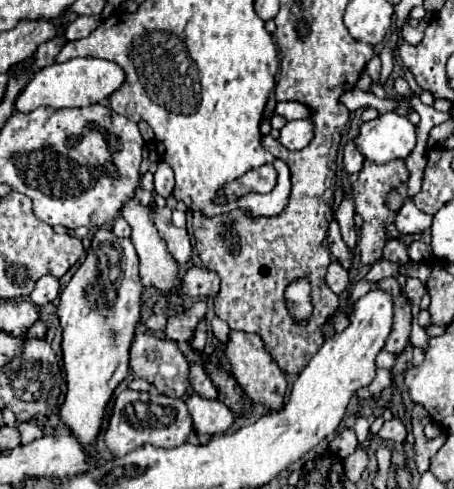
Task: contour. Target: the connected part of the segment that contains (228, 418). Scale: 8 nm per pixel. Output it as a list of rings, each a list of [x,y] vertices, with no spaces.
[[[188,393],[186,405],[194,417],[196,433],[208,433],[208,435],[224,433],[234,423],[230,409],[216,399],[206,399],[198,393]]]

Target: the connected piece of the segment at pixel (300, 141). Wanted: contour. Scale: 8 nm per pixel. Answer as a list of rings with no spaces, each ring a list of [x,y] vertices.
[[[296,119],[296,121],[288,121],[282,129],[280,129],[280,137],[278,141],[286,147],[286,149],[304,149],[314,135],[314,127],[310,121],[306,119]]]

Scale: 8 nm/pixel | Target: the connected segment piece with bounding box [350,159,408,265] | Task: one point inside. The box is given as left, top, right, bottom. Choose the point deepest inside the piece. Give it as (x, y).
(371, 186)

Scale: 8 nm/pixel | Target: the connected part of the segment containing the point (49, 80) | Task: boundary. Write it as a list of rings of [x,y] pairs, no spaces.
[[[84,57],[84,59],[70,59],[66,63],[54,63],[50,67],[44,67],[36,71],[24,91],[14,101],[14,109],[18,113],[30,113],[38,109],[40,105],[50,105],[56,109],[62,107],[86,107],[100,103],[108,95],[112,95],[120,85],[124,83],[124,71],[106,59],[96,57]]]

